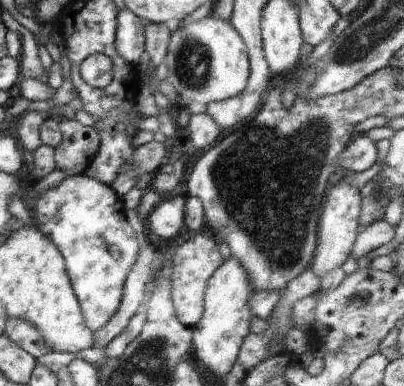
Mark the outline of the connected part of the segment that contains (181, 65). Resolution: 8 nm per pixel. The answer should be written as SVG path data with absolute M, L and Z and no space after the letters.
M208 17L182 24L167 47L167 82L184 99L187 105L224 101L238 94L247 86L250 73L247 47L240 34L228 21Z

